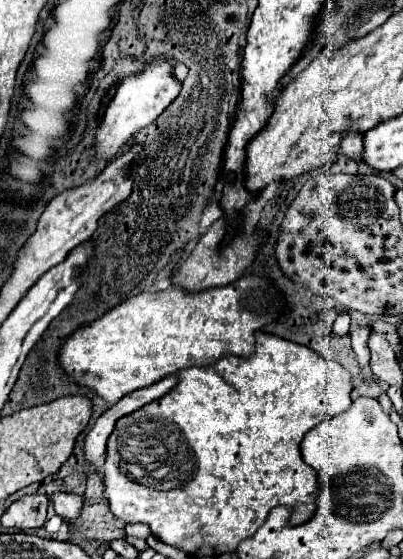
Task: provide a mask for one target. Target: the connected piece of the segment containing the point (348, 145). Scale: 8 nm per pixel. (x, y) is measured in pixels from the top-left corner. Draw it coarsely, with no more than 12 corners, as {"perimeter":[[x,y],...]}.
{"perimeter":[[359,134],[343,138],[341,154],[359,160],[363,140]]}

